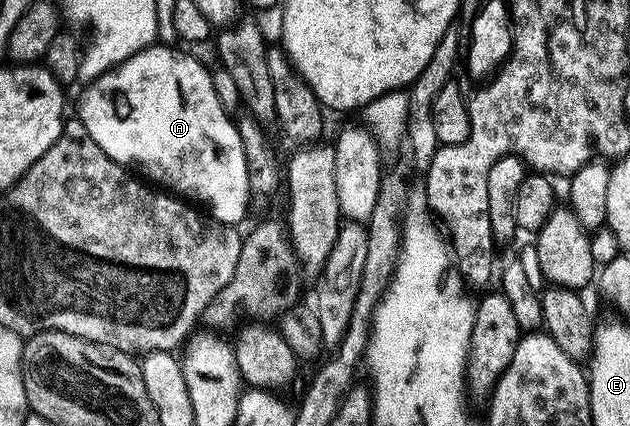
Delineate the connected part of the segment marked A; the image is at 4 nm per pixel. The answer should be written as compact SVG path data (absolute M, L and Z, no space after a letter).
M176 46L146 47L118 67L103 72L84 88L79 118L87 133L91 133L91 141L95 141L107 157L122 167L138 167L146 180L154 179L149 181L158 188L200 205L218 223L241 225L245 210L251 204L243 141L237 132L236 122L226 113L223 105L219 105L219 97L215 97L210 68L204 67L195 56L184 50L177 50Z

